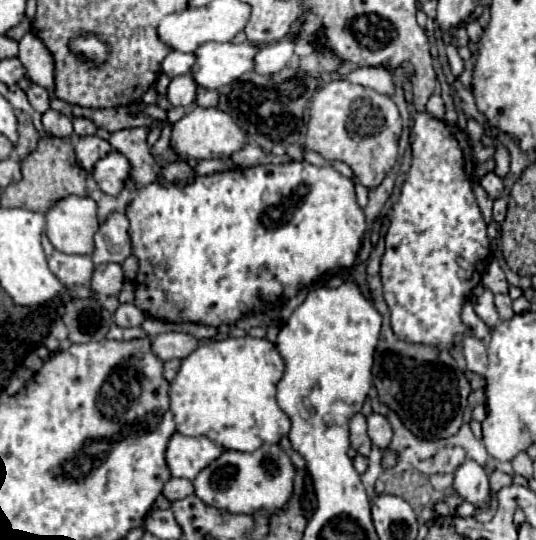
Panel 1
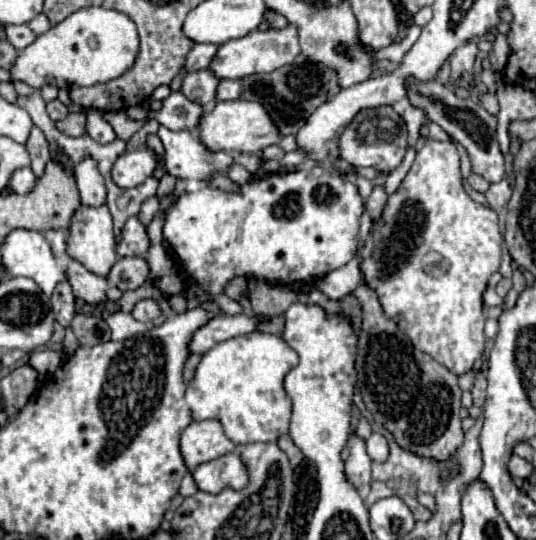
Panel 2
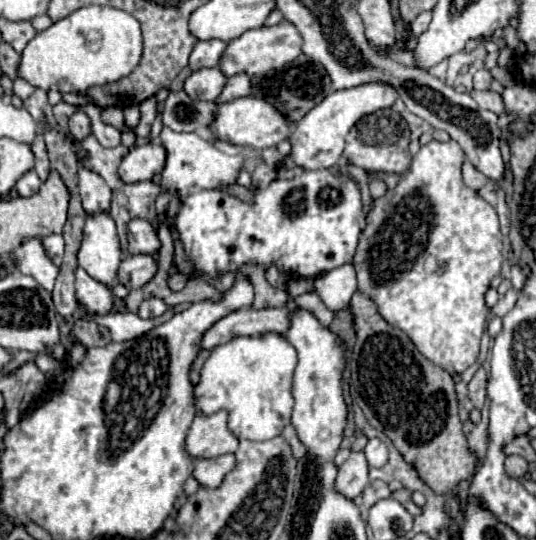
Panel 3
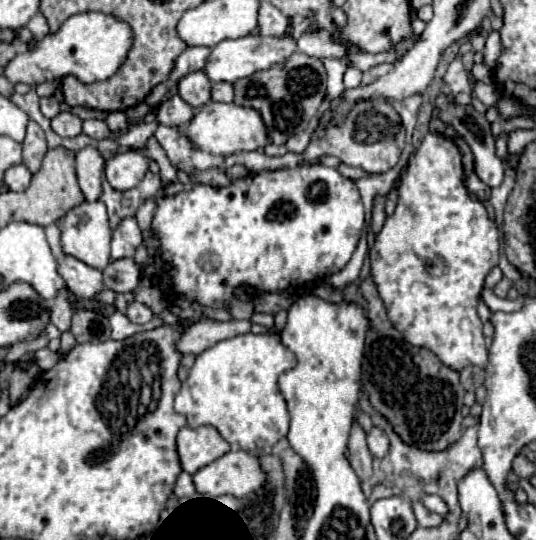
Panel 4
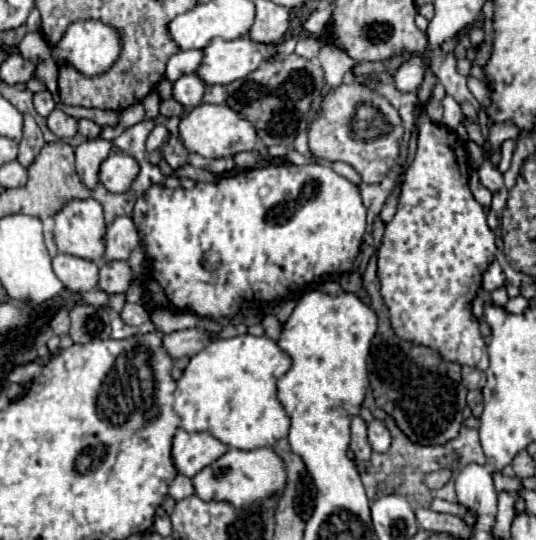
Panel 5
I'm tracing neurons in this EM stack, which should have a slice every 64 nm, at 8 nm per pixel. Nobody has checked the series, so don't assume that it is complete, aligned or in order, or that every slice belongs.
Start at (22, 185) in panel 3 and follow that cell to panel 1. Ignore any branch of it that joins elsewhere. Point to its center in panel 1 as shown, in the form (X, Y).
(7, 173)

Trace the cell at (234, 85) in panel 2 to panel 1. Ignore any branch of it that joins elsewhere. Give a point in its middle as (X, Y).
(208, 98)

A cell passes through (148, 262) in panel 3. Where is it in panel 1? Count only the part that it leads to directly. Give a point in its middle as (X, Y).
(107, 280)

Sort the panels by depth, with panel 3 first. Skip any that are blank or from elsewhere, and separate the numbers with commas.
3, 2, 4, 5, 1

